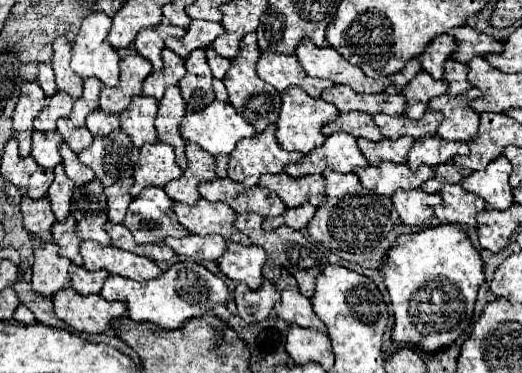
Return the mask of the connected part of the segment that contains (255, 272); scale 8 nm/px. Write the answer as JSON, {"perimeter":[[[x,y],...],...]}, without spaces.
{"perimeter":[[[229,241],[229,249],[217,263],[221,273],[227,275],[229,279],[241,281],[251,289],[259,289],[263,285],[261,269],[265,261],[267,261],[267,253],[263,251],[263,247],[257,245],[245,247]]]}

